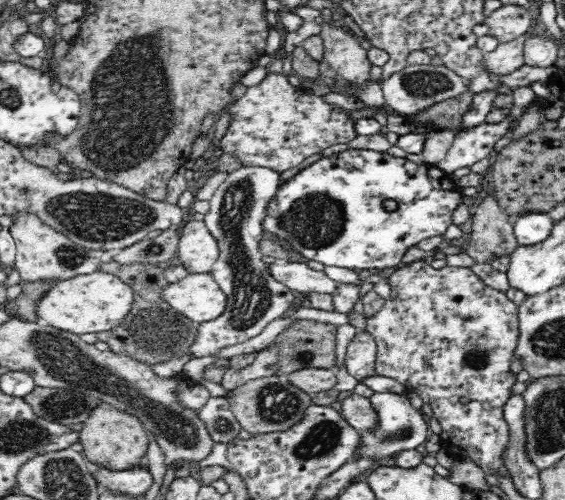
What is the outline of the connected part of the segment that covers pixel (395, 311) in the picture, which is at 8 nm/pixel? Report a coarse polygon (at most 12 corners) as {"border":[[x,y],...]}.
{"border":[[469,267],[387,278],[375,371],[507,474],[517,304]]}

